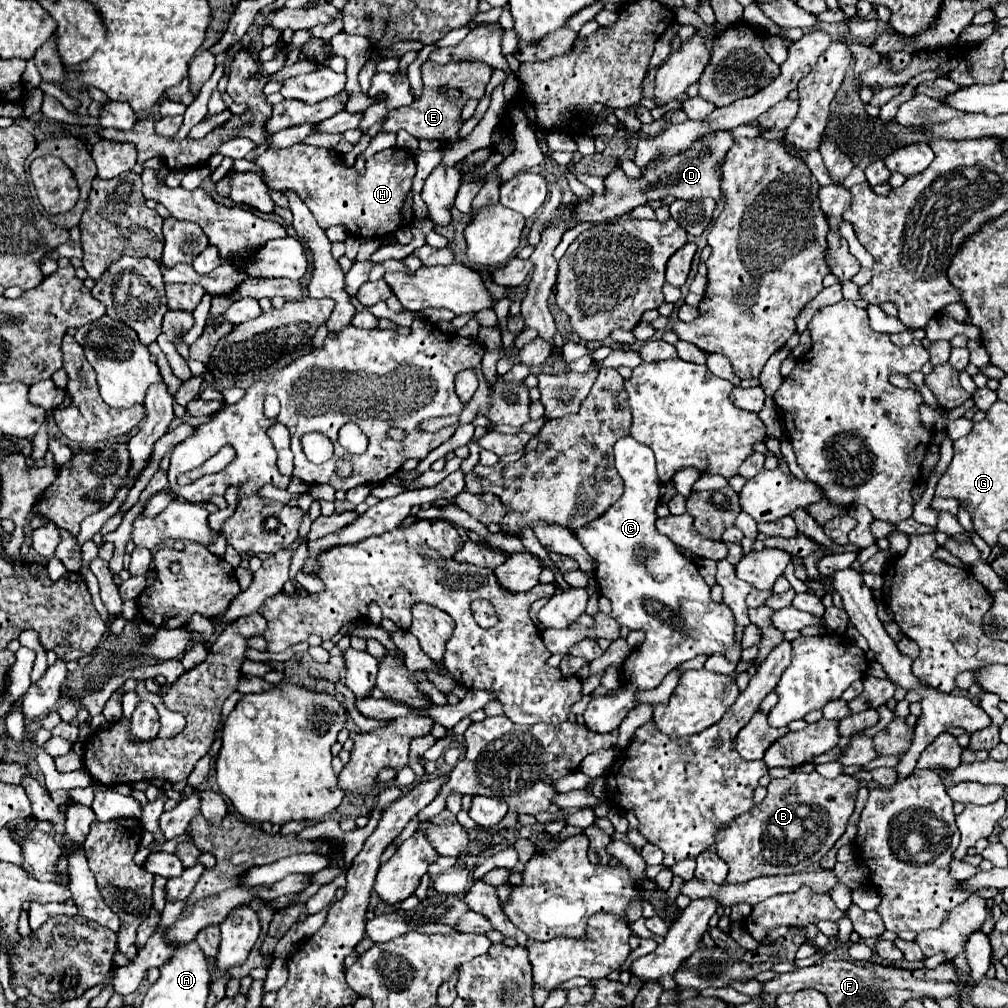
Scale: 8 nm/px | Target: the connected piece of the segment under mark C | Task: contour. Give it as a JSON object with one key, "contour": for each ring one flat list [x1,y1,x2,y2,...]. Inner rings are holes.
{"contour":[[625,436,619,438,613,446,615,452,615,468,619,470,619,476,623,478,625,492,623,496,597,520,591,524,577,528,575,536,583,544,583,548,589,552,589,556,595,560,595,580,601,588,601,594,607,596,613,604,611,616,621,624,629,626,631,630,645,630,645,642,639,646,639,652,631,652,629,658,623,662,623,688,617,694,607,694,607,696,595,696,591,698,583,718,585,724,591,732,613,732,615,728,621,726,621,722,627,718,627,714,639,706,635,694,653,690,657,688,663,678,677,668,679,664,695,658,697,654,717,654,733,646,733,630,735,630,735,620,731,616,731,610,727,604,717,604,709,596,709,586,703,582,697,566,681,556,677,552,677,546,663,534,657,532,655,528,656,508,659,504,659,478,657,478,657,468,655,468,655,458,651,448,645,444,639,444,635,438]]}

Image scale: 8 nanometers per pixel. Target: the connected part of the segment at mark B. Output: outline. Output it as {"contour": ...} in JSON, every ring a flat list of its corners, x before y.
{"contour":[[791,772,781,780,771,780,761,804,733,818,715,834,717,854,729,866,727,882,743,884,759,876,797,874,819,862,845,832,857,790,857,778,845,774,829,780,817,772]]}

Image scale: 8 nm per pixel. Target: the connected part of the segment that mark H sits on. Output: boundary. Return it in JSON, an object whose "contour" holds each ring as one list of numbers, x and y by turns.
{"contour":[[293,144,289,148,267,148,253,160,275,192,293,190,311,210,317,224,327,230,341,224,355,238,385,238,401,228,401,208,405,206,415,176,415,158,403,148,387,148,367,160,365,174,347,168,337,150]]}

